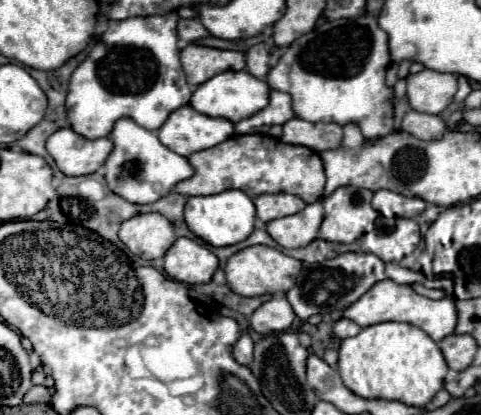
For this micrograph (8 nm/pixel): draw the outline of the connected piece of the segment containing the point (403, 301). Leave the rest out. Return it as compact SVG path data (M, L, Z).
M381 280L379 284L375 284L371 290L367 290L357 302L353 302L345 312L345 318L353 320L355 324L359 324L361 328L371 326L371 324L379 324L379 322L407 322L411 326L421 328L423 332L427 332L435 342L443 340L445 336L449 336L455 328L455 302L451 298L441 298L441 300L431 300L425 298L421 294L417 294L411 286L403 286L403 284L395 284L393 280Z

